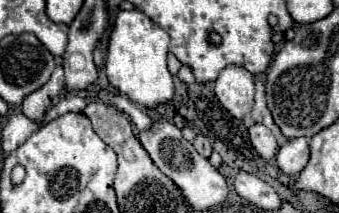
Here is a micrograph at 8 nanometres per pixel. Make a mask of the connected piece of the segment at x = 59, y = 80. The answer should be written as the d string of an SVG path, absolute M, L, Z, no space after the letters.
M59 65L59 67L53 71L51 79L49 79L41 89L37 89L35 93L31 93L31 95L25 97L25 101L23 101L23 105L21 105L23 115L27 115L29 119L39 121L39 119L45 115L47 107L51 105L53 97L59 95L59 91L61 91L63 85L65 85L65 75L63 75L63 67Z

